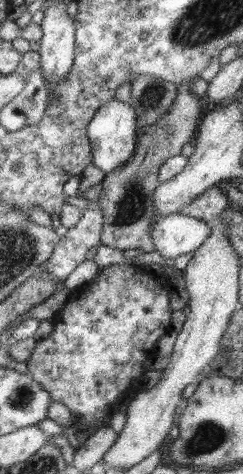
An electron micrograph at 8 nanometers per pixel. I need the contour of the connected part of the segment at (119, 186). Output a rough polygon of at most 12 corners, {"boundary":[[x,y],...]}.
{"boundary":[[197,76],[106,174],[100,245],[155,251],[158,171],[195,137]]}

